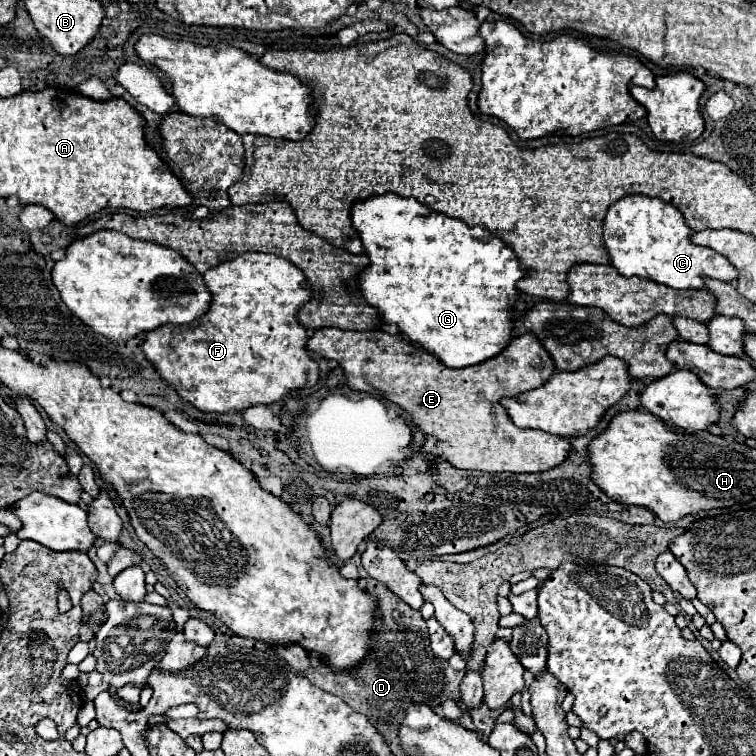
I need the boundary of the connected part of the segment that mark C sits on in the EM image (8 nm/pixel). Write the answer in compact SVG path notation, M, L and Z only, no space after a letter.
M627 195L609 207L603 219L603 241L611 265L625 277L637 275L673 289L703 289L703 277L733 281L737 269L717 251L691 243L691 229L671 203L645 195Z

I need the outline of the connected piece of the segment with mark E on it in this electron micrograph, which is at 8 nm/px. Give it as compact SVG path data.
M325 327L325 329L317 329L309 337L307 351L319 357L325 357L325 359L335 359L343 367L343 375L351 389L363 391L363 393L369 393L381 399L389 399L401 405L411 415L413 425L419 427L425 435L423 451L443 457L453 467L479 469L479 471L489 471L489 473L501 473L501 471L537 473L537 471L545 471L545 469L551 469L563 463L563 459L567 457L567 449L571 449L569 439L563 439L563 437L539 431L539 429L515 427L511 417L499 403L501 397L511 397L511 395L519 395L529 389L537 389L539 385L543 385L543 381L547 381L551 373L555 373L555 365L537 337L533 337L531 333L517 335L509 341L509 345L499 355L479 365L461 367L461 369L451 369L443 365L435 355L427 351L407 353L403 351L405 341L399 341L397 337L399 335L389 335L379 329L343 331L335 327Z

